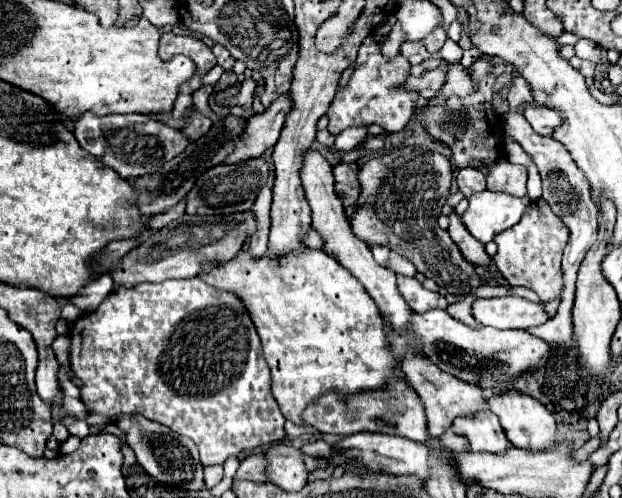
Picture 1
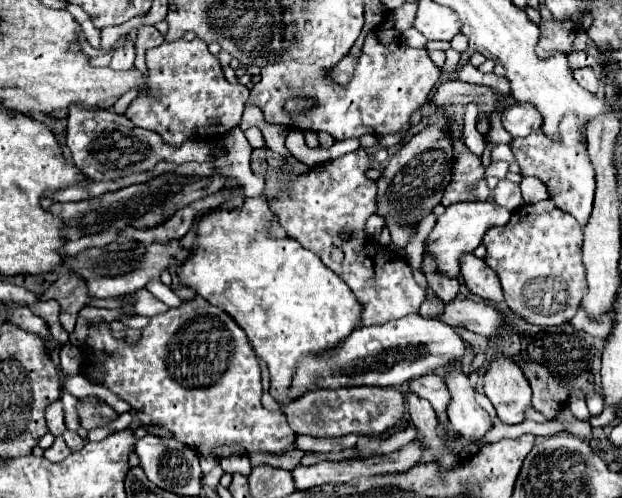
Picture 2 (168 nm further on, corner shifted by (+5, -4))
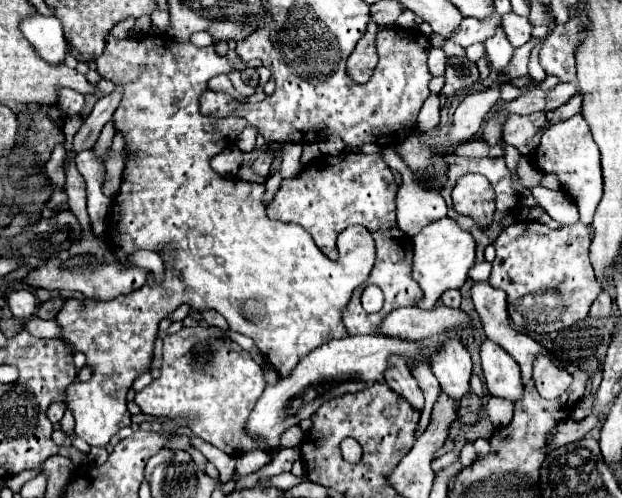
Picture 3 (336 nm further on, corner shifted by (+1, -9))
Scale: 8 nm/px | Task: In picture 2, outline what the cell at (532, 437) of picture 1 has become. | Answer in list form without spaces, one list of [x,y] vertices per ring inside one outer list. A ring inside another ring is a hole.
[[[506,356],[492,358],[484,374],[484,392],[502,422],[518,424],[524,420],[524,410],[530,406],[532,390],[516,362]]]

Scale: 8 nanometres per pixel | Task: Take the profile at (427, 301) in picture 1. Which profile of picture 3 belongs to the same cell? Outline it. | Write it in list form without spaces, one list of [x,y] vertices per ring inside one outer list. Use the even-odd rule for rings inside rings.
[[[342,151],[340,155],[322,155],[304,165],[296,177],[284,179],[278,193],[274,195],[274,201],[268,205],[270,219],[302,225],[312,235],[316,247],[330,261],[338,259],[336,237],[342,229],[360,223],[372,233],[376,241],[376,263],[366,285],[378,285],[382,289],[384,307],[380,309],[380,313],[368,315],[360,305],[364,287],[358,287],[342,313],[348,335],[378,333],[382,319],[390,311],[398,307],[412,307],[422,299],[422,289],[412,279],[412,241],[404,239],[408,235],[402,233],[396,225],[396,191],[398,185],[394,181],[394,175],[378,153],[364,155]]]

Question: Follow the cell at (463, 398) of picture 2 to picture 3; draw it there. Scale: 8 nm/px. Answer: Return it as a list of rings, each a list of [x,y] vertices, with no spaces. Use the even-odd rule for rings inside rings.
[[[446,339],[444,345],[432,355],[432,373],[440,381],[442,391],[458,403],[466,403],[470,391],[472,361],[470,353],[462,347],[460,339]]]

